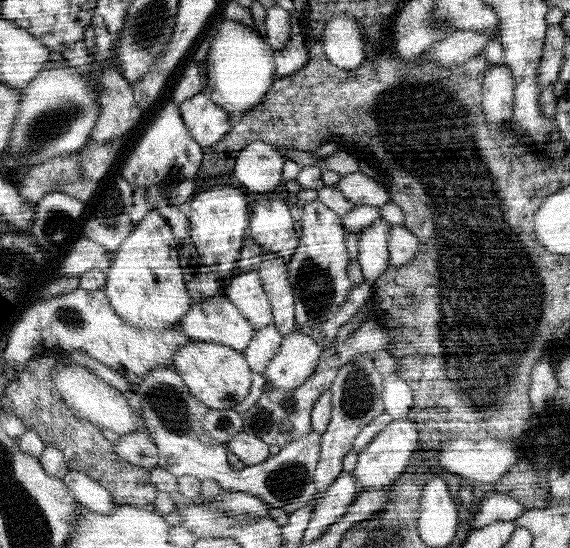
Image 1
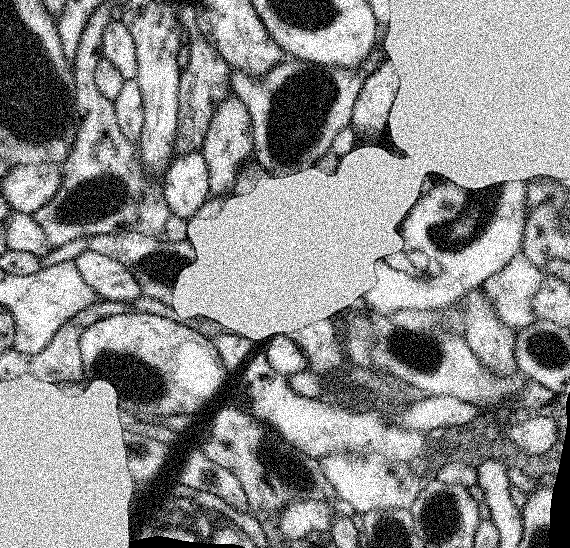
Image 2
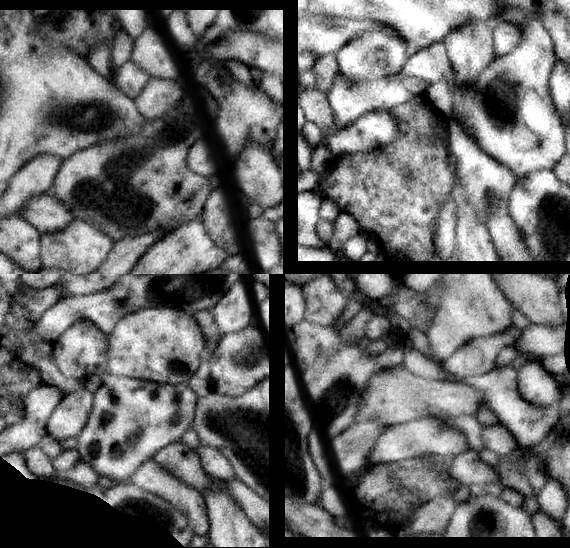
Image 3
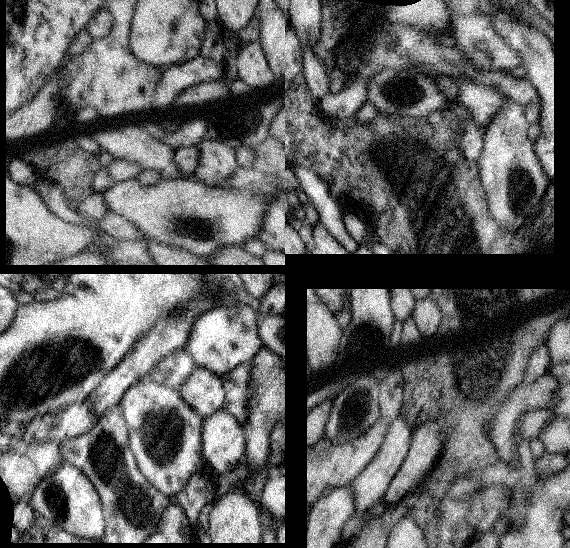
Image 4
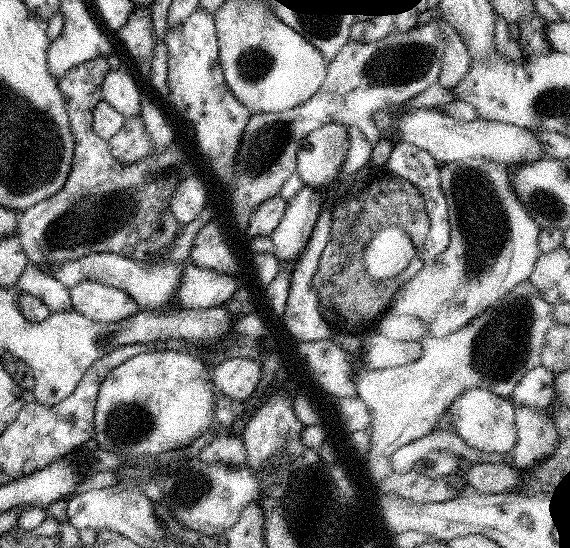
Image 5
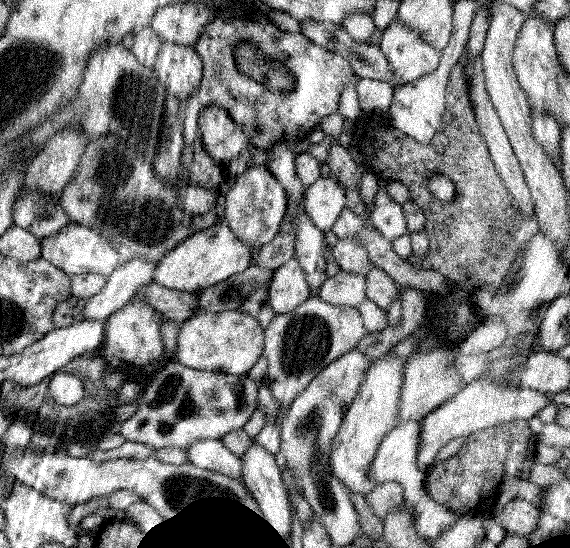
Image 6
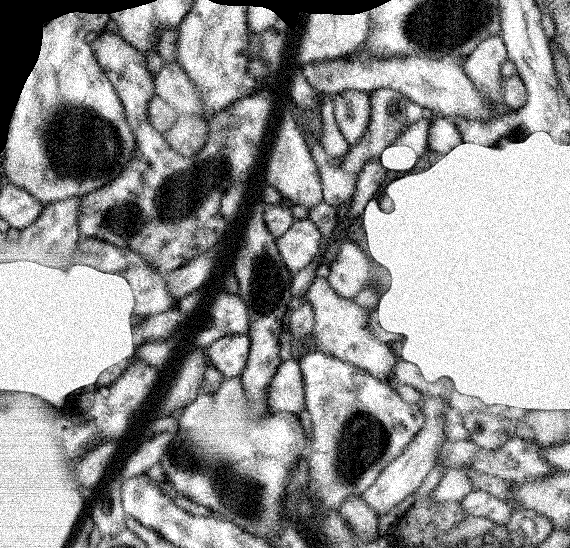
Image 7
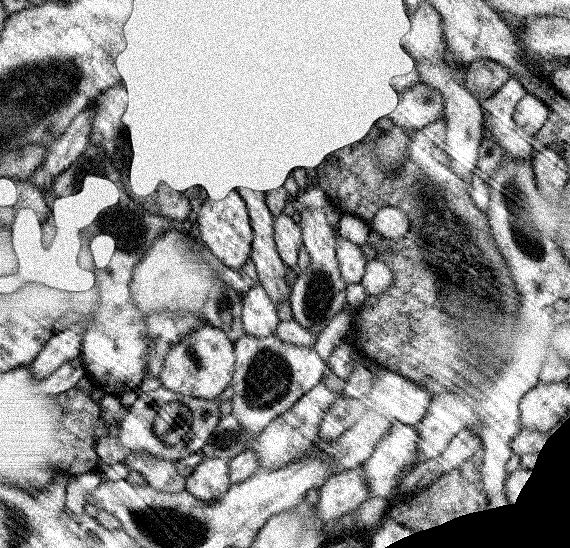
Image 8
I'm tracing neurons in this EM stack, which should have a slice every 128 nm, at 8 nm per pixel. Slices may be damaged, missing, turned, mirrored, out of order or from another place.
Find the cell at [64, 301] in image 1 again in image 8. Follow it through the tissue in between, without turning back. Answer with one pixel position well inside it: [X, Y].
[114, 350]

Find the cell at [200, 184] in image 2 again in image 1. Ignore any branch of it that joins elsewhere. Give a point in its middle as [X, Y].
[205, 121]

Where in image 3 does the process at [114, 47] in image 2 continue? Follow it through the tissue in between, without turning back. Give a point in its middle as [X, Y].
[157, 54]

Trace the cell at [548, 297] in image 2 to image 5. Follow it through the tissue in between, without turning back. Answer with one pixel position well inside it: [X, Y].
[564, 348]

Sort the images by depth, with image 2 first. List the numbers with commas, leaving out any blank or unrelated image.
2, 5, 7, 3, 6, 8, 4, 1

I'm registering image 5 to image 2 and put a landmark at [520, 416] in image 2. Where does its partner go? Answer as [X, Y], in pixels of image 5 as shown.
[525, 473]

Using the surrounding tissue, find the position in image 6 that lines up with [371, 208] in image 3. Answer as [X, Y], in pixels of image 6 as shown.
[418, 188]

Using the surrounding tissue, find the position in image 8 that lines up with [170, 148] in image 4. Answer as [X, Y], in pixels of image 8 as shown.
[171, 454]

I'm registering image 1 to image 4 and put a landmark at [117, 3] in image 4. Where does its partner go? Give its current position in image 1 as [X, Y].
[98, 254]

